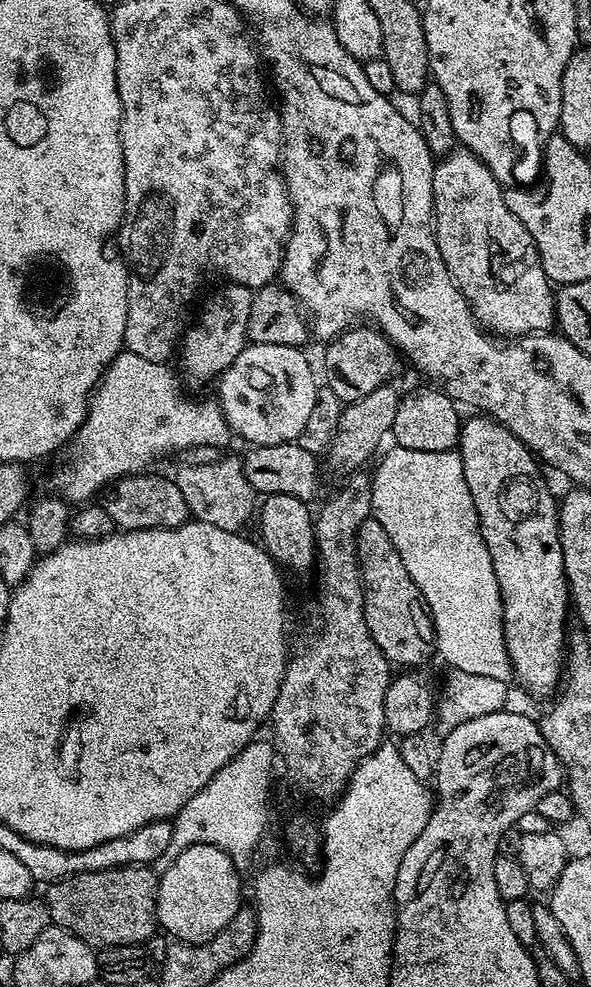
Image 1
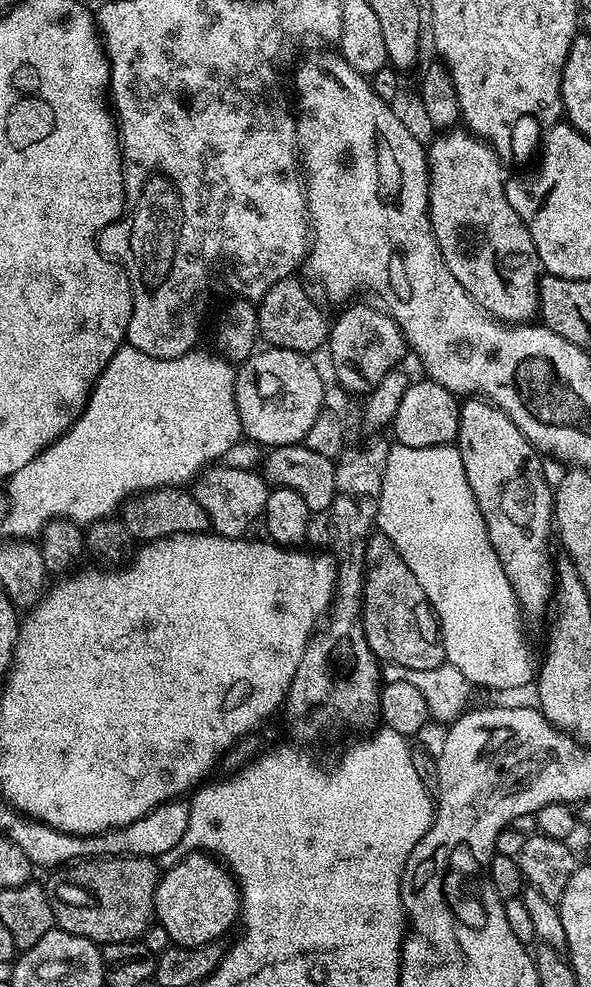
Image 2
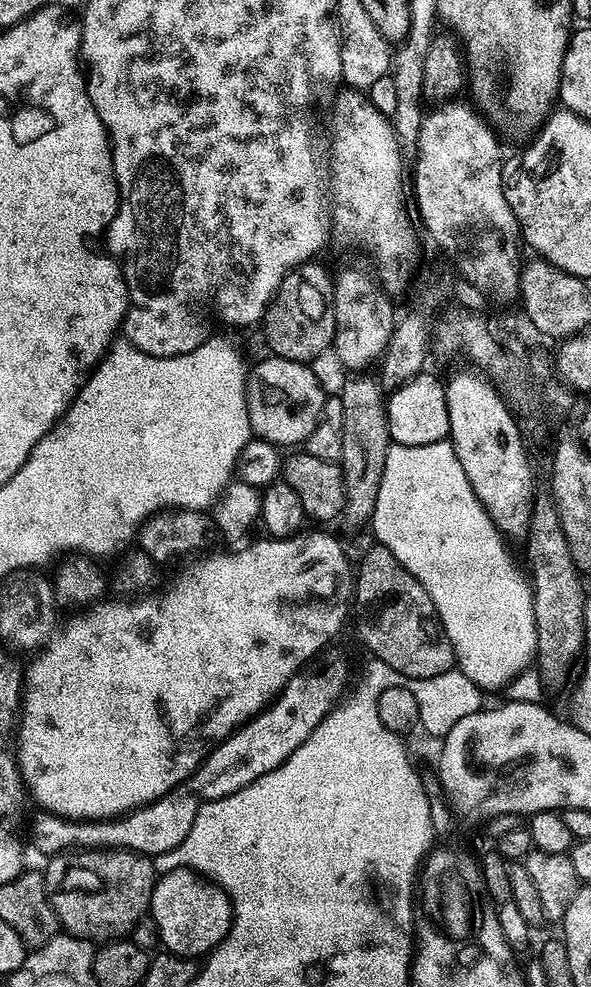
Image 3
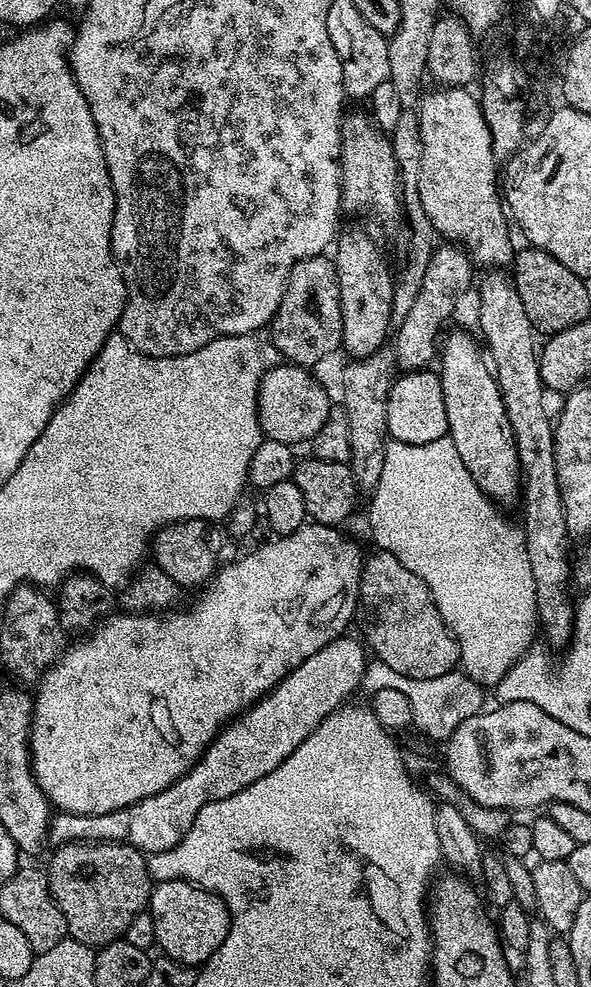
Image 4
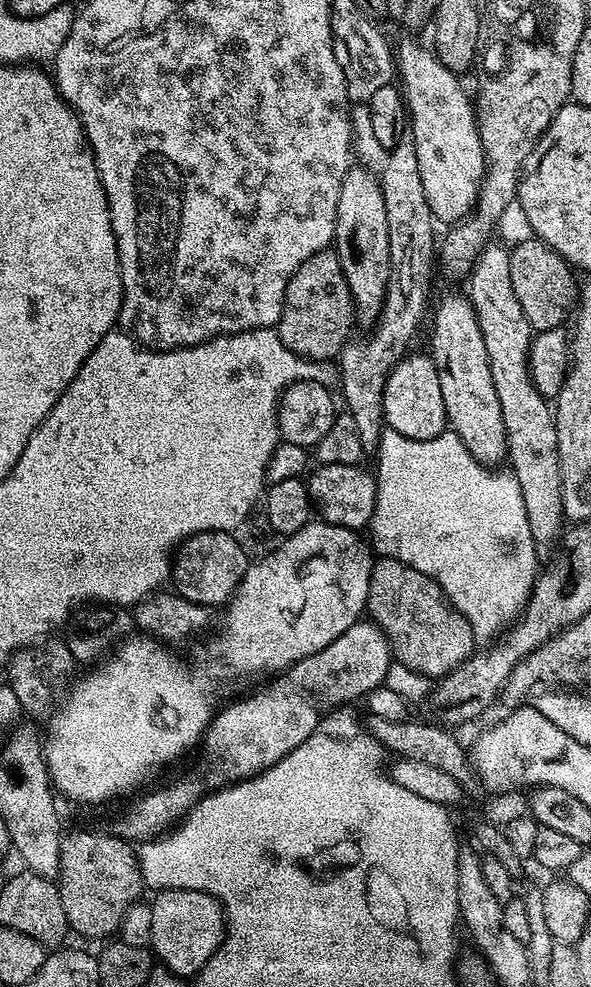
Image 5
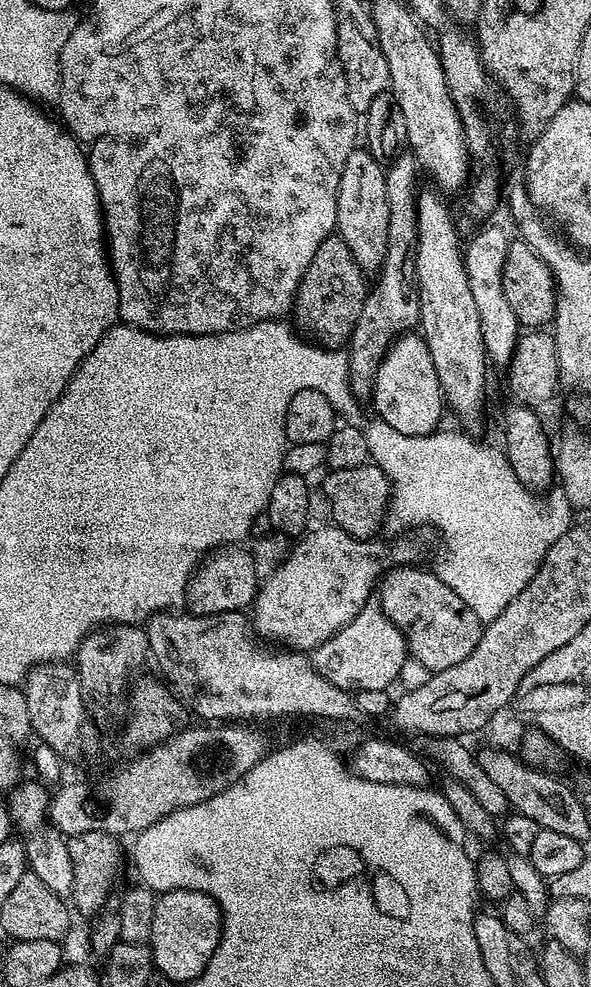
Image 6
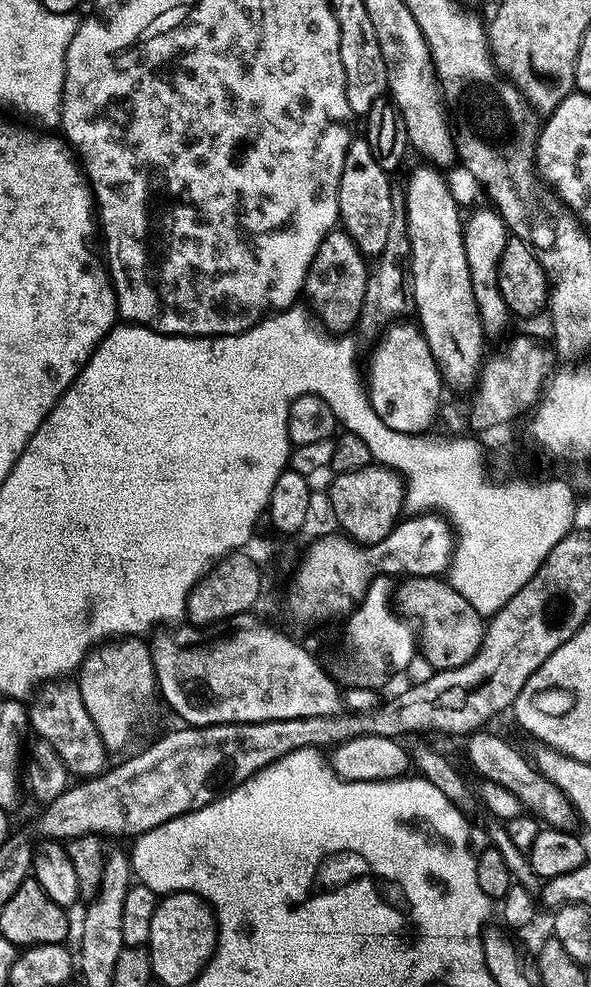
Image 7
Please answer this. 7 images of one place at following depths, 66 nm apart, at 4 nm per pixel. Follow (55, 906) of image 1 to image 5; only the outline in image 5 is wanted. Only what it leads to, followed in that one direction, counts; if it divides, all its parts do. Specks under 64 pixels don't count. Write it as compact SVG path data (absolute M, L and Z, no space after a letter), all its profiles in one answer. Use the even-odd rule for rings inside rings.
M111 831L104 832L72 832L63 837L60 842L60 874L58 887L62 906L66 910L68 927L80 936L89 936L92 940L103 941L119 933L126 910L141 899L140 891L145 891L146 885L140 873L140 858L137 849L121 836L112 835Z

